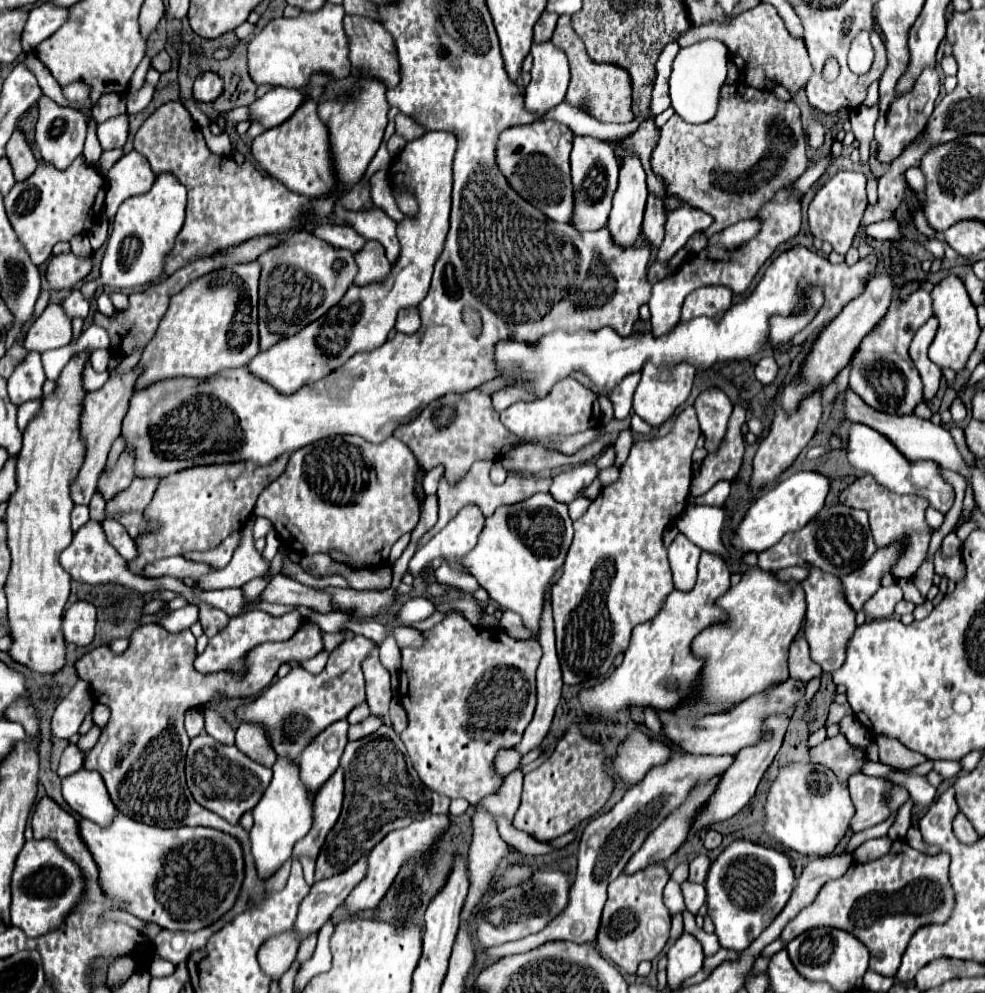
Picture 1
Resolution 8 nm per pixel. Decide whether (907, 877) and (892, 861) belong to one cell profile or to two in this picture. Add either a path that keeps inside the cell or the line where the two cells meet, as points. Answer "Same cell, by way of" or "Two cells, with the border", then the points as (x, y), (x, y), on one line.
Same cell, by way of (906, 861)

